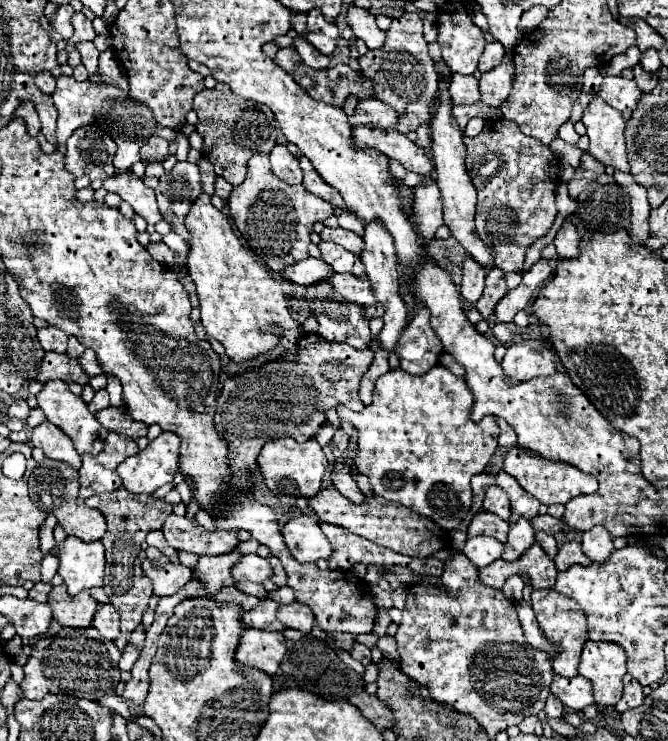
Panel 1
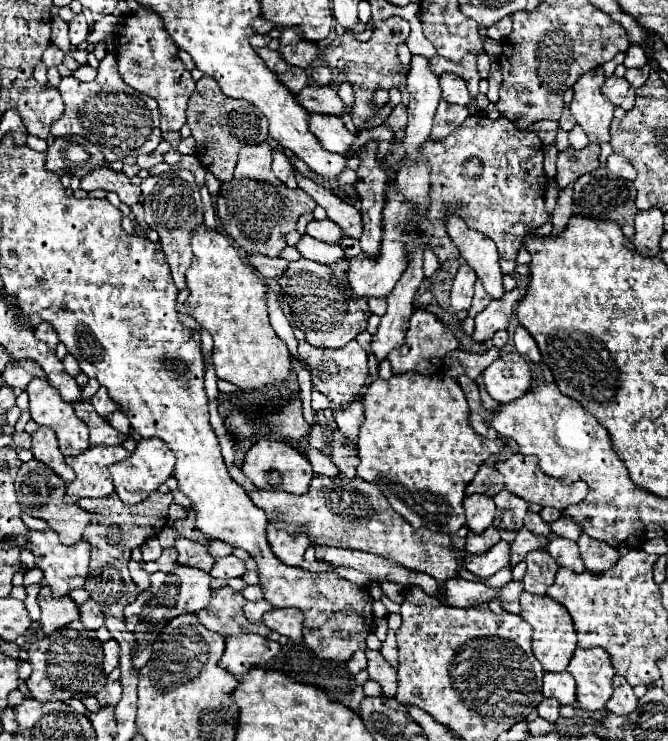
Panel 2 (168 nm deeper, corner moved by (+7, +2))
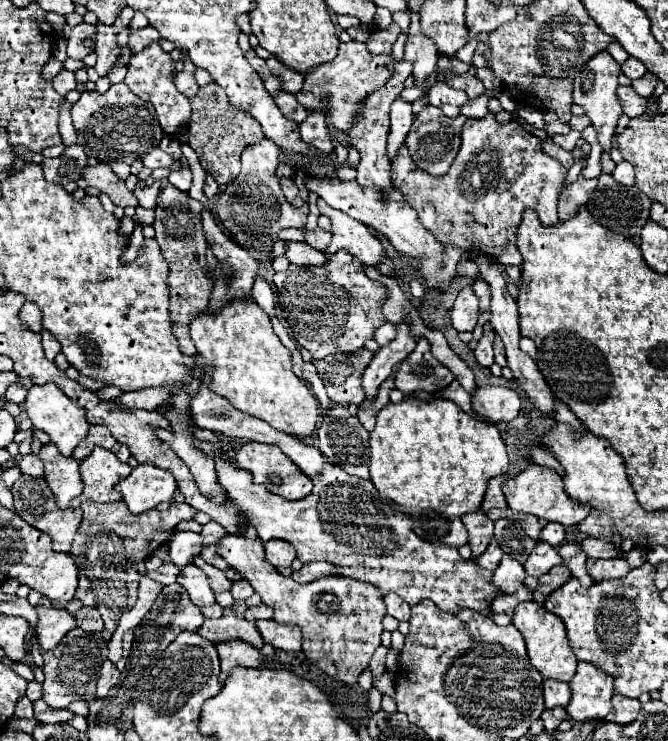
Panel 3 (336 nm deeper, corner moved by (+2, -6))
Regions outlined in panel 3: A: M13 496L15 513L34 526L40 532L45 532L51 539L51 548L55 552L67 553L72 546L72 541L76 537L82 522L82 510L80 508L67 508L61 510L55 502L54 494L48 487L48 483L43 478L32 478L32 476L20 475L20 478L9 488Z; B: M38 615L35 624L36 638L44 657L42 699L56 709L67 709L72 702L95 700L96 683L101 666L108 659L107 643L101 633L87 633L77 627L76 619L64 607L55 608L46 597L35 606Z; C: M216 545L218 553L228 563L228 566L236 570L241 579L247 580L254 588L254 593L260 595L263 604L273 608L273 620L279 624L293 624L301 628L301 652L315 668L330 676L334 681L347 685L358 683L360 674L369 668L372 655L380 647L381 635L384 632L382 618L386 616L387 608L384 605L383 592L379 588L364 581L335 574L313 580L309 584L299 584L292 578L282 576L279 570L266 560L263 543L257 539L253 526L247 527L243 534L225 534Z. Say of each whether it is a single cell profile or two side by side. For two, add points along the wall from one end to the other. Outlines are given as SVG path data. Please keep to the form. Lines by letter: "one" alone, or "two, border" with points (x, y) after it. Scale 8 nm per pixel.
A: one
B: two, border (76, 627), (54, 647), (43, 651)
C: one

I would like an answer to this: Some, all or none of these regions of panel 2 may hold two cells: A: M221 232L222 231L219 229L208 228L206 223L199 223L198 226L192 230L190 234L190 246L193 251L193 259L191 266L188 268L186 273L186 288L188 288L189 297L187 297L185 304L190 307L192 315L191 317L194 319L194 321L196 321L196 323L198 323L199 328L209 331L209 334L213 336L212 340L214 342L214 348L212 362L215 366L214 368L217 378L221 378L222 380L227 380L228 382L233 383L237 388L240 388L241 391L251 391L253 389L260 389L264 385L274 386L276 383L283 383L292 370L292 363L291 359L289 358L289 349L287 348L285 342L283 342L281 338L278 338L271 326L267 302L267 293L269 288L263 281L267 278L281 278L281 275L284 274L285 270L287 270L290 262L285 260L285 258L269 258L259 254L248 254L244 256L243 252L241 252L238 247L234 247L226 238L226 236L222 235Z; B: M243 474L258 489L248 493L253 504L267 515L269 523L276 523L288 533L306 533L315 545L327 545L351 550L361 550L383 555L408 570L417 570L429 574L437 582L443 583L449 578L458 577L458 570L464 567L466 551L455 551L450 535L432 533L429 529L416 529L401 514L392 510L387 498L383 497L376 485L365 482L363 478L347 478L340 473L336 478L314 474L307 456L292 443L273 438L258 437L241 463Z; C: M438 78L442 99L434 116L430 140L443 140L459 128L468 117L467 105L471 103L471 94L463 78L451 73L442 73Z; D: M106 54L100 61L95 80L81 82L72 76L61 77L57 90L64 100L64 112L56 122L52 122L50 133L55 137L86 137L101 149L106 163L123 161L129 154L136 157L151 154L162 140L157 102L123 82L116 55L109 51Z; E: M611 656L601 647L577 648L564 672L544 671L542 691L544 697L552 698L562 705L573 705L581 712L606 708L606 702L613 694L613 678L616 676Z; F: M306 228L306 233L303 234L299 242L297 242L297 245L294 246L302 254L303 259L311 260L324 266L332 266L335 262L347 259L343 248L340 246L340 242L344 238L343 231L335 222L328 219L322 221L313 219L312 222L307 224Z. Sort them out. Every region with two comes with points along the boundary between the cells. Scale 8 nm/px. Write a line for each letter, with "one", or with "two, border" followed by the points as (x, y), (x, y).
A: two, border (245, 256), (244, 258), (263, 279)
B: two, border (314, 474), (310, 479), (307, 491), (302, 494), (258, 489)
C: two, border (442, 100), (454, 104), (466, 107)
D: one
E: two, border (565, 671), (575, 682), (575, 705)
F: two, border (306, 234), (323, 241), (339, 244)

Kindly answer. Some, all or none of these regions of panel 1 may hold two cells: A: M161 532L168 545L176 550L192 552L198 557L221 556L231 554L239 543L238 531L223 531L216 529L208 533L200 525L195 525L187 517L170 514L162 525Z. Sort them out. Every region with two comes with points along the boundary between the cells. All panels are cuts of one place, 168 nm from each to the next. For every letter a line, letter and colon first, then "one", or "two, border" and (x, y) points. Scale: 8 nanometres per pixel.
A: one

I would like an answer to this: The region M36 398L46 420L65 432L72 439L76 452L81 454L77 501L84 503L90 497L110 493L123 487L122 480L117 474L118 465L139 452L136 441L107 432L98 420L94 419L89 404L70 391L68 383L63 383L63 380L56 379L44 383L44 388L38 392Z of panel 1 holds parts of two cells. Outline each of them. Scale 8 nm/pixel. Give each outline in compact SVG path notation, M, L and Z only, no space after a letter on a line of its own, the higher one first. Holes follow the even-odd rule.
M58 379L50 380L44 383L44 388L38 392L36 398L38 407L44 412L46 420L55 424L72 439L74 449L78 454L98 456L98 453L102 452L104 440L109 432L99 424L98 420L94 419L94 413L89 409L89 404L70 391L68 383L63 383L63 380Z
M110 432L98 456L81 455L77 501L84 503L90 497L123 487L117 474L118 465L126 458L135 456L137 452L139 449L135 440L123 439L122 436Z

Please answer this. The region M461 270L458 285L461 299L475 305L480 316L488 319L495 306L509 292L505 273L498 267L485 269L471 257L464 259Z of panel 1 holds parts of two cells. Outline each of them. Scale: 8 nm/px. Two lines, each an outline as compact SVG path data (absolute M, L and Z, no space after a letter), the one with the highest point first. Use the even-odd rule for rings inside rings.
M466 257L462 265L461 282L458 285L462 300L476 305L485 288L487 269L483 268L471 257Z
M498 267L487 269L484 292L475 305L484 320L488 319L494 312L495 306L509 292L509 287L506 285L506 276L503 270Z

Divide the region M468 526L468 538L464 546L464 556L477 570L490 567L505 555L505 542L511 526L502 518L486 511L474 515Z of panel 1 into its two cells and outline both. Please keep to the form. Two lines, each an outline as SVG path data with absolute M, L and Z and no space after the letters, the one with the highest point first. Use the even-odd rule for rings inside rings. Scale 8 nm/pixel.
M479 511L474 515L468 526L468 537L489 536L505 543L511 526L502 518L486 511Z
M489 536L468 537L462 552L467 560L480 570L480 568L490 567L490 564L496 560L503 559L505 543Z

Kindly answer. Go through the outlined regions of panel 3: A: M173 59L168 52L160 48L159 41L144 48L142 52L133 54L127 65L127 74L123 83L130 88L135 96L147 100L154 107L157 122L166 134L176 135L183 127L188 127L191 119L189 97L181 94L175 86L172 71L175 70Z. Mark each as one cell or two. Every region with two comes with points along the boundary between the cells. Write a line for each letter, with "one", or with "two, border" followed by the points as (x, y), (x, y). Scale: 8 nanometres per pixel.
A: one

